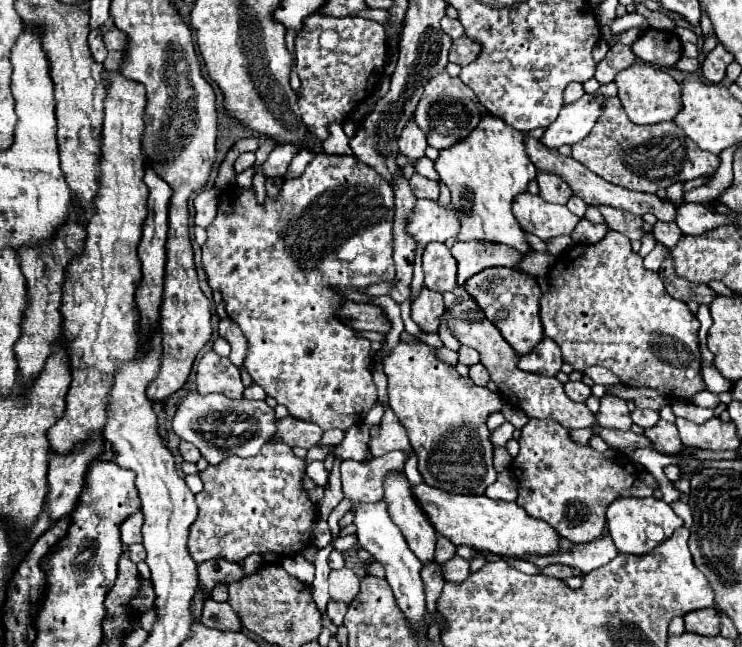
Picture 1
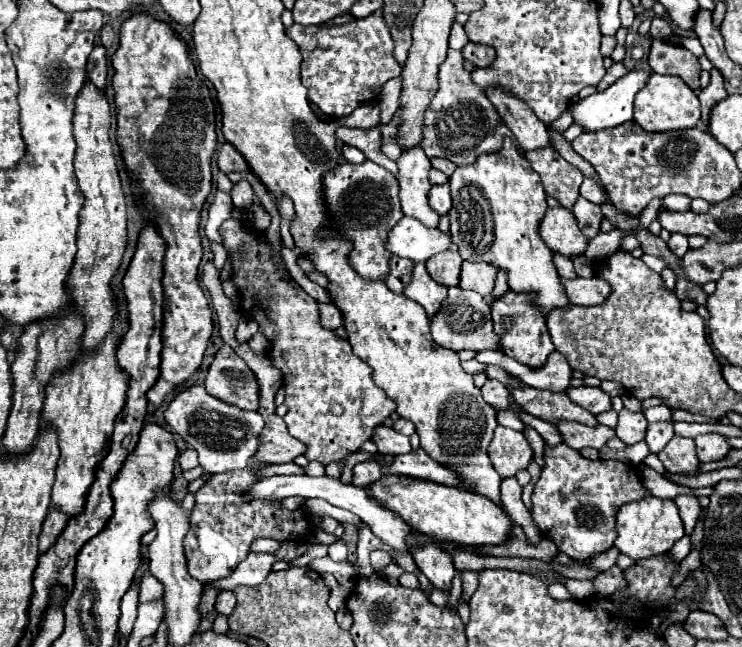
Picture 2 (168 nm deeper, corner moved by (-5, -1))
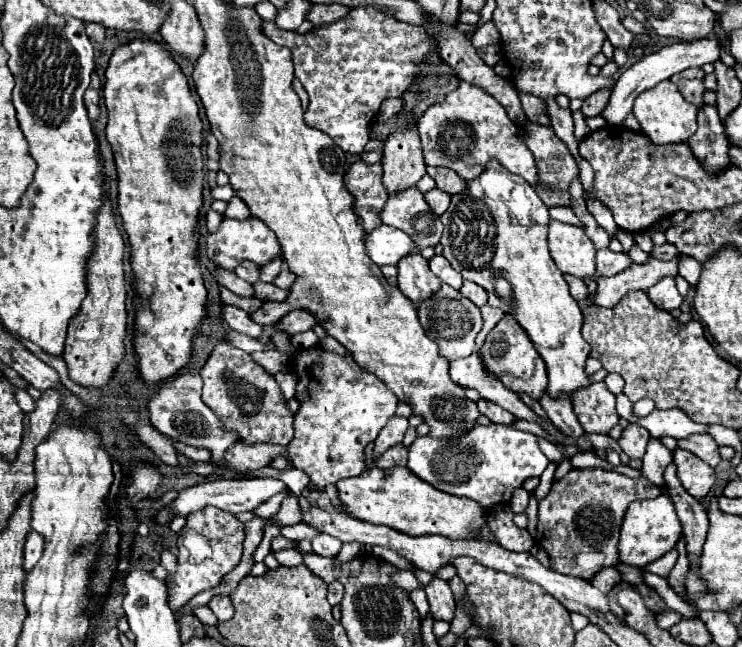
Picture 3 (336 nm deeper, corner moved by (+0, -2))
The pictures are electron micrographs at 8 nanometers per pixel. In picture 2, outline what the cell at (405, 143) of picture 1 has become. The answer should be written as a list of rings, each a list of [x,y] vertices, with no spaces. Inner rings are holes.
[[[414,147],[404,151],[396,163],[402,213],[418,219],[426,227],[438,227],[440,215],[428,203],[428,191],[432,187],[428,181],[430,159],[424,155],[422,147]]]

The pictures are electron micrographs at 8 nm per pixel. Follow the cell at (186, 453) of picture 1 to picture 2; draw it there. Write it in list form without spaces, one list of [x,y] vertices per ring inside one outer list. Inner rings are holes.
[[[186,449],[186,451],[184,451],[184,455],[180,455],[180,457],[178,457],[178,461],[180,461],[182,471],[194,469],[194,467],[198,467],[198,453],[196,453],[194,449]]]

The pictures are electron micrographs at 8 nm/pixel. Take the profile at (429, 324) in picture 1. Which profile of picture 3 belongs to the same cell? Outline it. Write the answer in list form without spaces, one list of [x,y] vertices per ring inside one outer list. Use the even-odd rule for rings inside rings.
[[[415,252],[415,256],[405,256],[403,260],[399,260],[397,268],[399,268],[397,286],[415,304],[431,298],[441,288],[441,280],[429,270],[427,260],[419,252]]]

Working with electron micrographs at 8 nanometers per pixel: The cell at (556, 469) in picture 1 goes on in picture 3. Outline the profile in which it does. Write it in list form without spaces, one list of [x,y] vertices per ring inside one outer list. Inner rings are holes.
[[[571,468],[561,480],[555,480],[549,494],[539,500],[537,512],[537,542],[551,558],[551,570],[559,574],[571,574],[589,580],[597,570],[605,566],[615,566],[619,562],[619,528],[627,506],[635,500],[643,498],[657,498],[661,490],[657,484],[645,478],[629,478],[615,470],[601,470],[601,468]]]

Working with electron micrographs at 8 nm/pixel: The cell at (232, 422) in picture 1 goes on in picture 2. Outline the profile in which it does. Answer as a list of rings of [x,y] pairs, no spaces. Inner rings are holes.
[[[194,383],[182,389],[164,411],[166,423],[198,451],[200,465],[206,473],[226,473],[240,467],[248,467],[258,447],[258,435],[264,429],[264,419],[256,411],[242,411],[206,393],[202,383]]]

